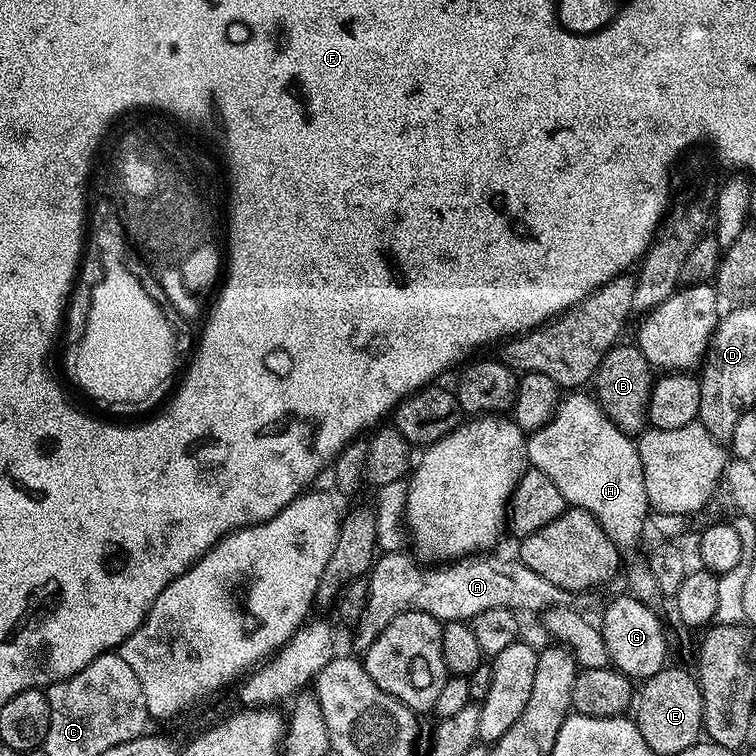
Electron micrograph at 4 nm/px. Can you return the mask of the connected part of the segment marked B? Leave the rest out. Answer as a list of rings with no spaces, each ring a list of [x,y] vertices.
[[[617,343],[616,347],[606,354],[606,358],[602,358],[600,369],[594,377],[594,395],[600,408],[608,415],[610,422],[618,426],[618,430],[639,434],[648,424],[648,403],[654,383],[654,369],[635,343],[624,343]]]

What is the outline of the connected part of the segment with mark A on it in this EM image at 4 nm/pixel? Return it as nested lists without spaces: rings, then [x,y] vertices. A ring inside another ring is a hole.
[[[408,550],[399,552],[385,552],[377,555],[366,579],[368,581],[368,597],[366,598],[366,606],[362,610],[362,614],[356,620],[354,631],[356,633],[352,636],[353,653],[363,654],[368,651],[370,646],[374,646],[374,638],[378,638],[378,634],[382,634],[382,630],[386,630],[386,626],[390,626],[390,622],[394,622],[394,618],[398,618],[398,614],[403,612],[425,612],[430,614],[436,620],[447,622],[449,620],[462,620],[465,622],[471,621],[472,617],[482,614],[482,610],[494,610],[495,608],[511,608],[517,614],[525,614],[524,612],[540,612],[540,614],[547,613],[553,606],[568,606],[573,603],[574,596],[571,592],[563,592],[558,586],[554,586],[554,582],[546,582],[546,578],[542,578],[539,574],[534,574],[534,570],[530,570],[530,566],[521,564],[519,559],[512,558],[512,560],[499,560],[496,556],[488,556],[492,554],[473,554],[463,558],[452,558],[447,562],[436,562],[440,564],[419,564],[414,557],[411,556]]]

